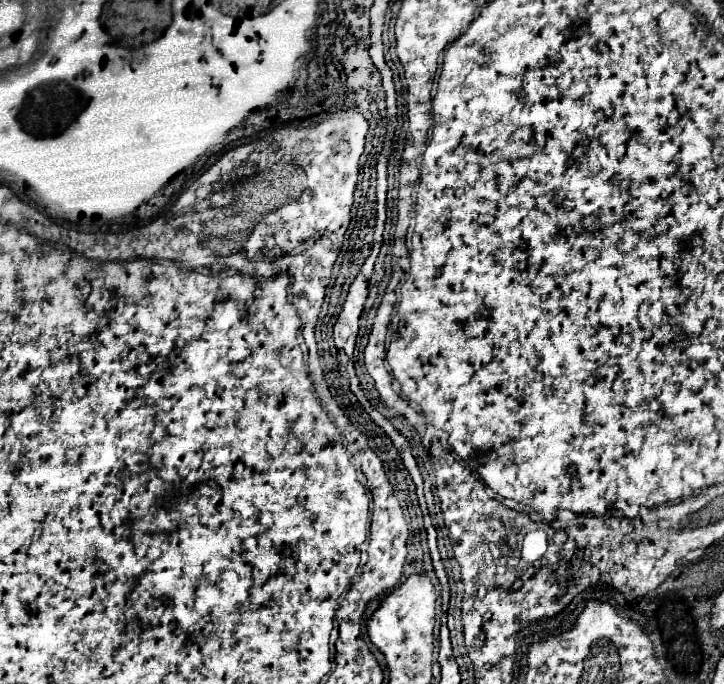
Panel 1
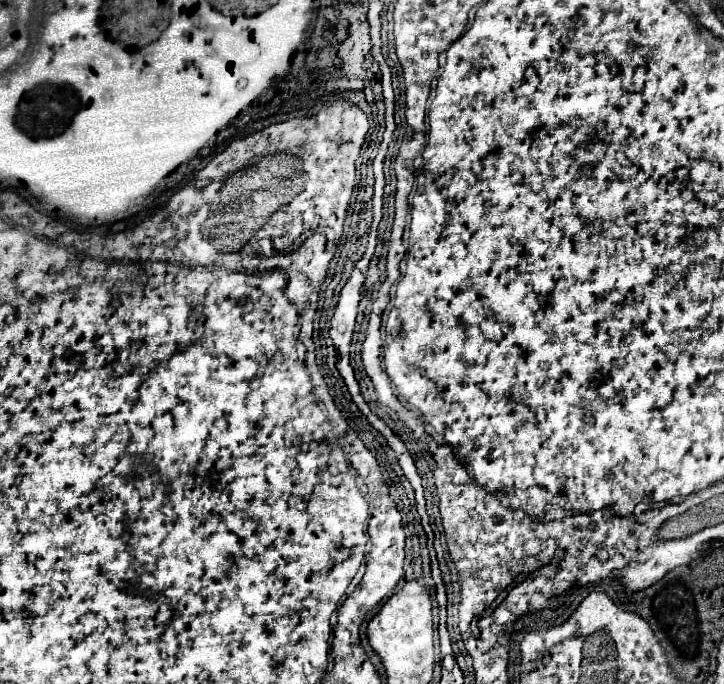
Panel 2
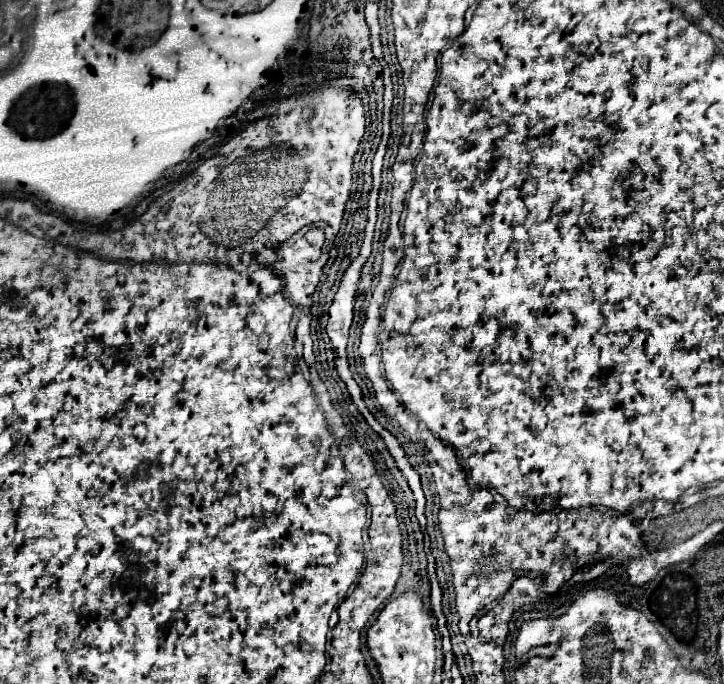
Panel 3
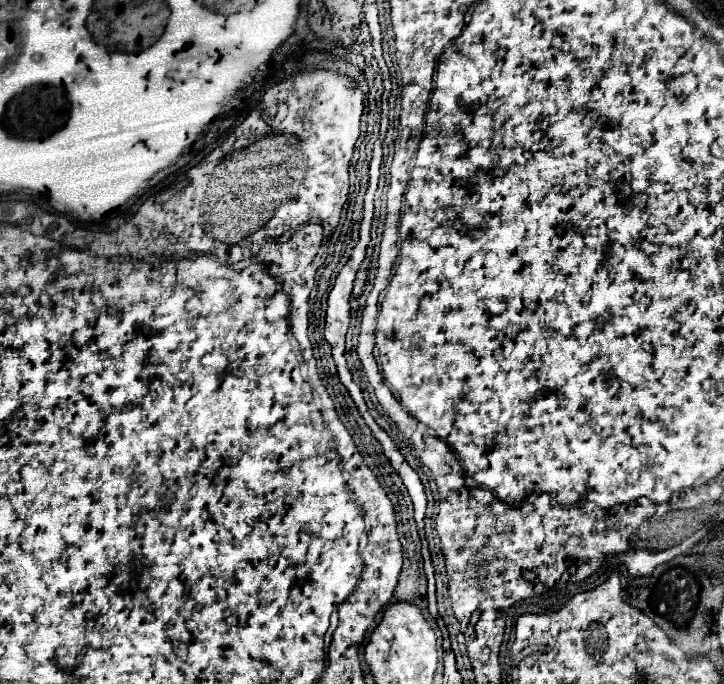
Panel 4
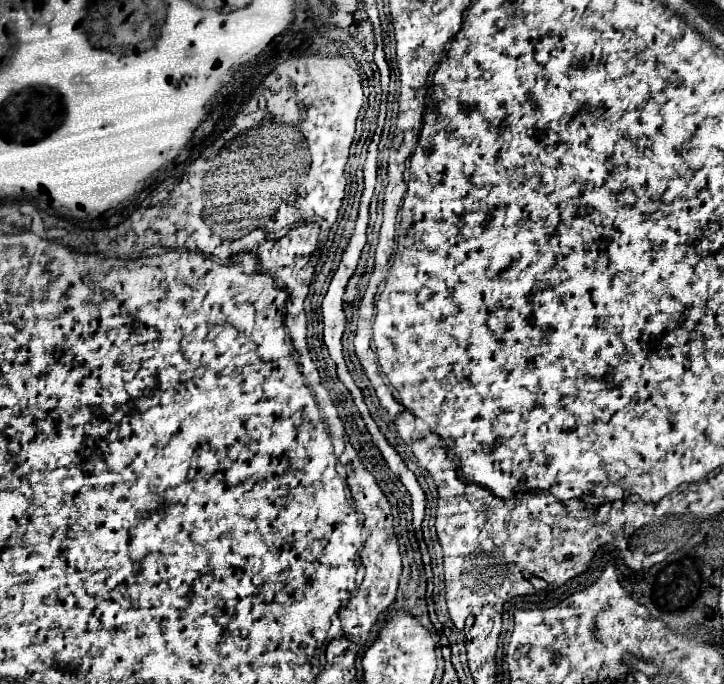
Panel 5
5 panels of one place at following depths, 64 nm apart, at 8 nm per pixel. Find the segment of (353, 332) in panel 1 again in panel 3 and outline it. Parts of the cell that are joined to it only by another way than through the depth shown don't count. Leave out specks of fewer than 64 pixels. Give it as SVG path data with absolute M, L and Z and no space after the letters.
M366 232L364 242L360 246L360 256L348 266L348 270L338 286L338 292L334 296L332 308L330 308L330 320L328 320L326 332L328 332L334 352L342 364L344 362L348 364L346 342L348 342L348 330L350 330L352 318L354 318L354 296L358 290L358 282L360 282L360 270L372 252L372 238L374 238L374 232Z

